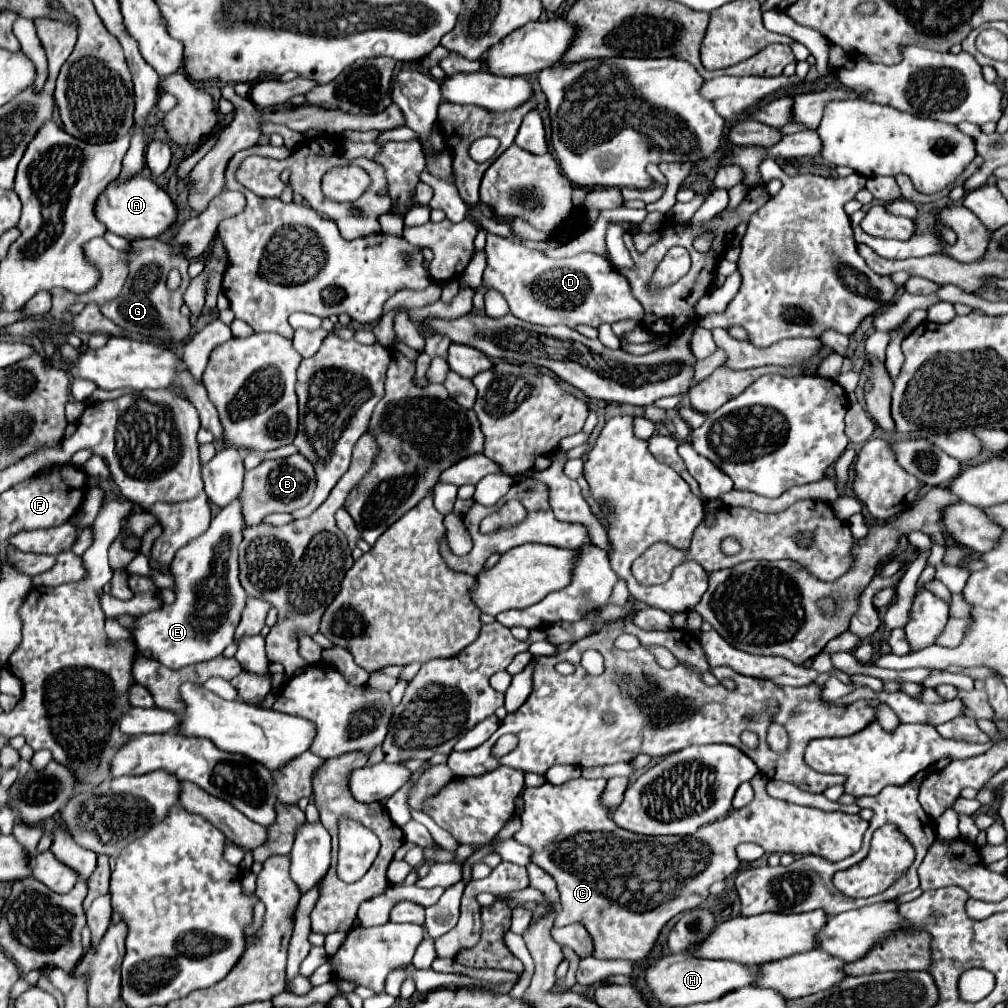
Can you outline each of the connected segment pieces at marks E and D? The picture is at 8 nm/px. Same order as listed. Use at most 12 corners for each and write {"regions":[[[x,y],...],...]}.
{"regions":[[[242,501],[172,561],[174,605],[134,641],[170,669],[218,657],[246,607]],[[486,233],[484,285],[536,325],[644,317],[608,259]]]}

